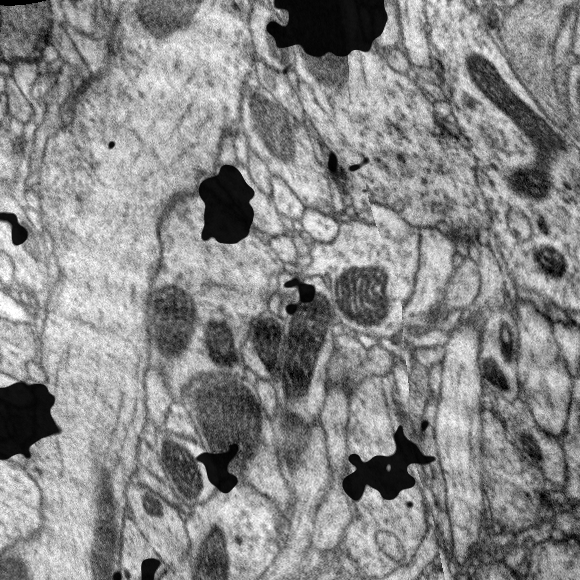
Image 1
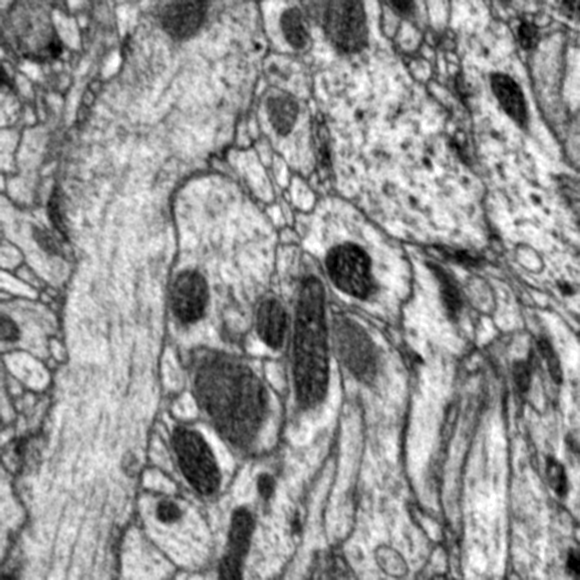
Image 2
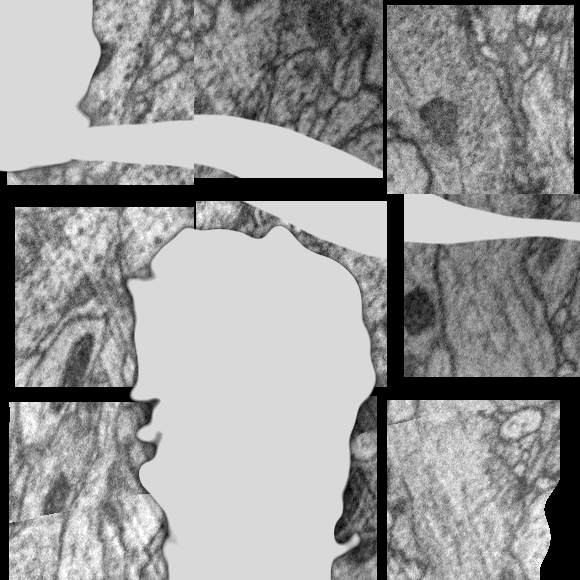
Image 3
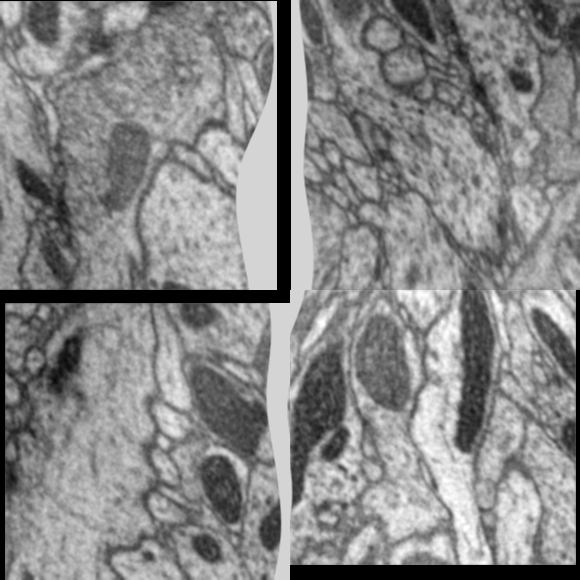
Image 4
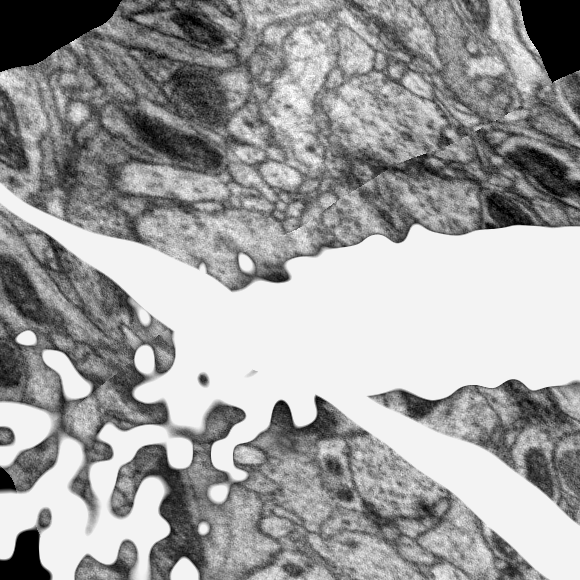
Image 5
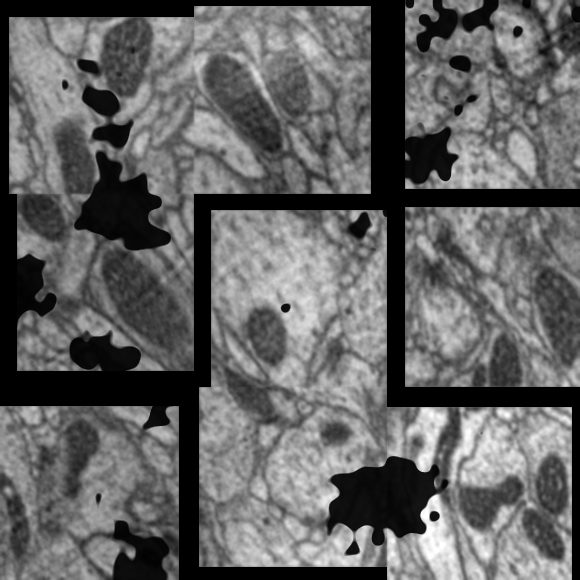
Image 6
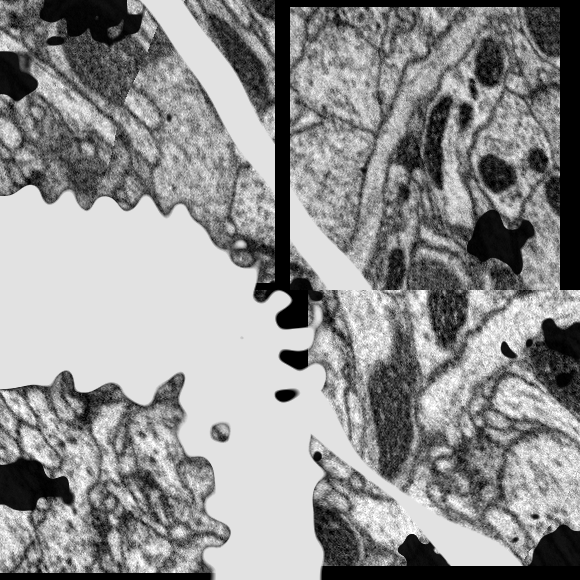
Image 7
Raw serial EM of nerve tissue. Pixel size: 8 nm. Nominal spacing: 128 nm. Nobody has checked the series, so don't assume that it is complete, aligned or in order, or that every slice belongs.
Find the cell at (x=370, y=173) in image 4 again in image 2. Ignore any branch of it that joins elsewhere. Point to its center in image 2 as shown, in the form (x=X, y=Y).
(x=302, y=199)

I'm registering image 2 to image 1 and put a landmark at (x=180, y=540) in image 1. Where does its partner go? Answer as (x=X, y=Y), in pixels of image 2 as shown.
(x=191, y=531)

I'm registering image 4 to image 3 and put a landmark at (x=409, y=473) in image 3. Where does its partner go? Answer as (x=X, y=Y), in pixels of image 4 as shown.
(x=121, y=451)

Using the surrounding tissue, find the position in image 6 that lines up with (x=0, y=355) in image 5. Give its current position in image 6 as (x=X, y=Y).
(x=37, y=203)

